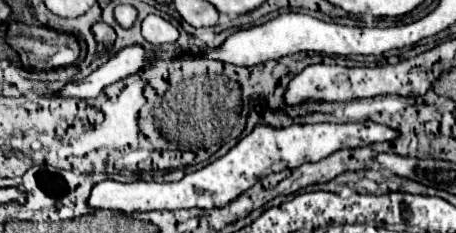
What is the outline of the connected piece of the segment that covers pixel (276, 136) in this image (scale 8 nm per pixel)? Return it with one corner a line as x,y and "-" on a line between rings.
374,121
340,123
340,125
338,123
318,123
318,125
294,123
290,127
278,127
278,129
270,125
256,125
224,157
206,165
204,169
188,173
180,181
174,181
174,183
158,183
158,181
118,183
118,181
106,179
92,189
88,203
94,209
116,209
128,215
136,211
152,211
152,209
174,211
174,209
186,209
186,207
198,207
198,209
224,207
270,173
292,169
302,163
316,163
332,155
338,149
356,149
356,147
366,147
370,143
394,141
398,137
400,137
400,131
388,125
382,125
382,123
374,123

